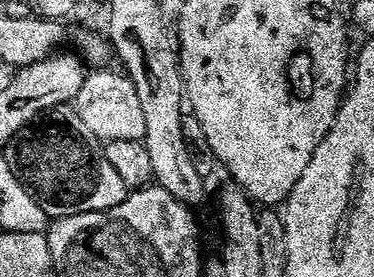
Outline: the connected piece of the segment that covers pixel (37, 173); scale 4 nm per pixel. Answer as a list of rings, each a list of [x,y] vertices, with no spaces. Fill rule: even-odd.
[[[67,104],[58,106],[55,110],[47,110],[21,135],[17,146],[16,166],[20,171],[20,177],[51,219],[71,218],[77,214],[111,210],[124,204],[124,200],[132,193],[124,176],[120,176],[120,172],[112,168],[112,164],[108,164],[105,153],[100,152],[100,139],[92,132],[92,128],[88,128],[88,124],[82,122],[82,117],[78,115],[73,105]]]

